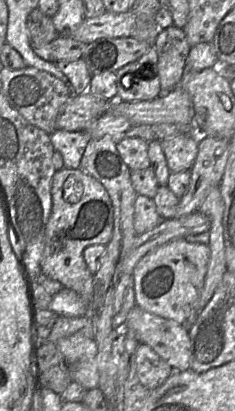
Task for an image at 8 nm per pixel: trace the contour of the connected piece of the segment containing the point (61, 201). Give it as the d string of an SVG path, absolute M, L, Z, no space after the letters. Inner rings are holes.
M62 168L60 170L57 170L55 174L52 177L51 181L51 197L52 197L52 209L51 214L49 217L49 220L46 225L45 230L45 247L42 255L41 260L41 271L42 274L45 276L59 281L65 288L69 288L73 291L75 291L77 294L80 295L80 297L88 304L90 305L92 303L93 299L93 277L94 275L89 270L83 256L84 250L91 245L95 244L102 244L102 245L108 245L108 243L111 241L113 237L113 230L114 230L114 210L113 205L110 199L110 196L105 189L105 187L94 177L84 172L81 168Z

